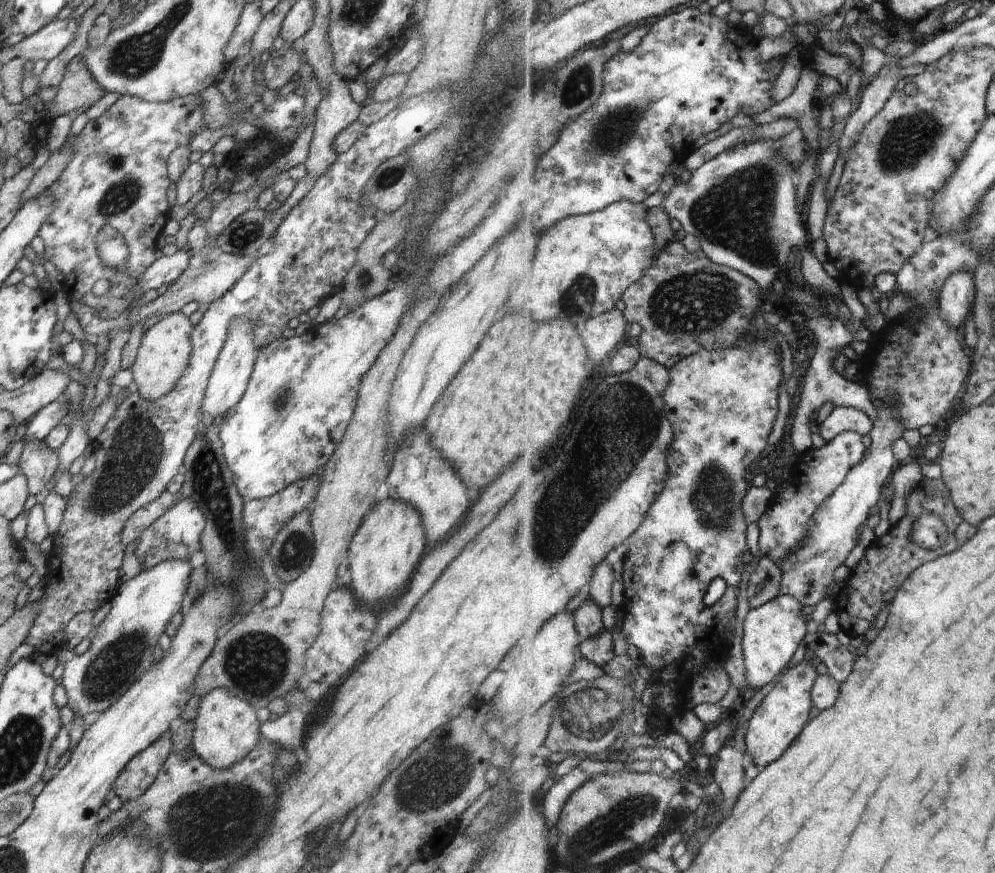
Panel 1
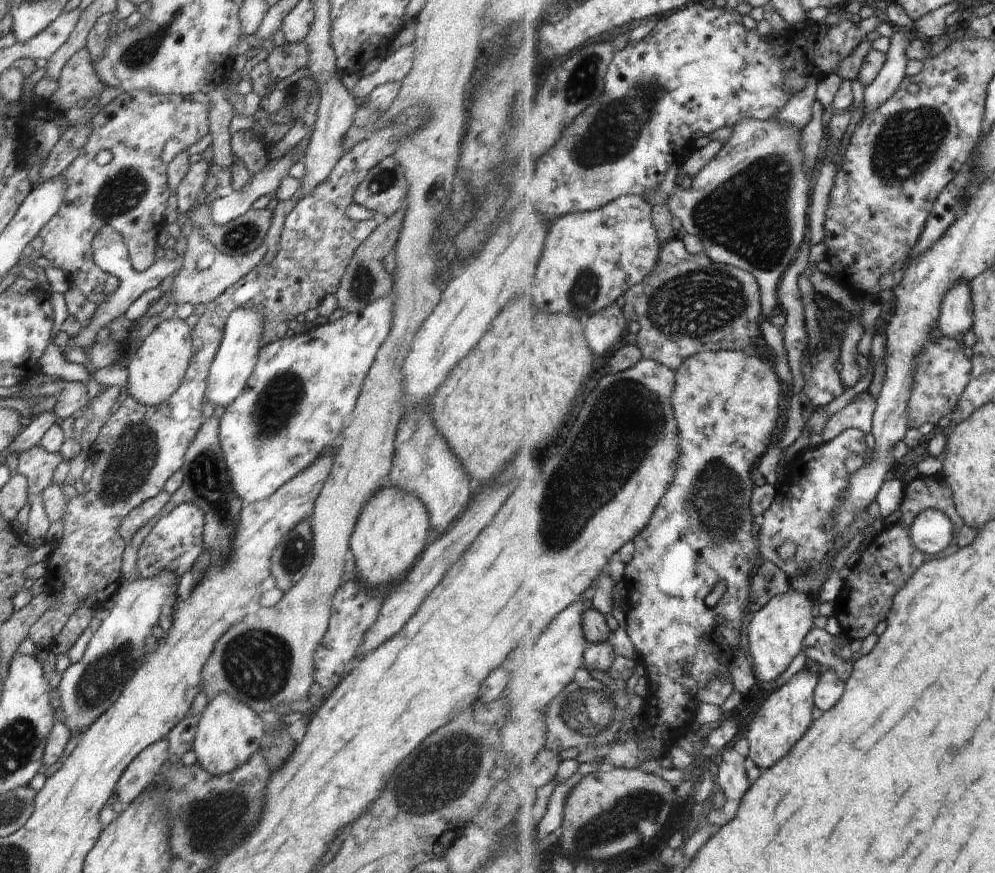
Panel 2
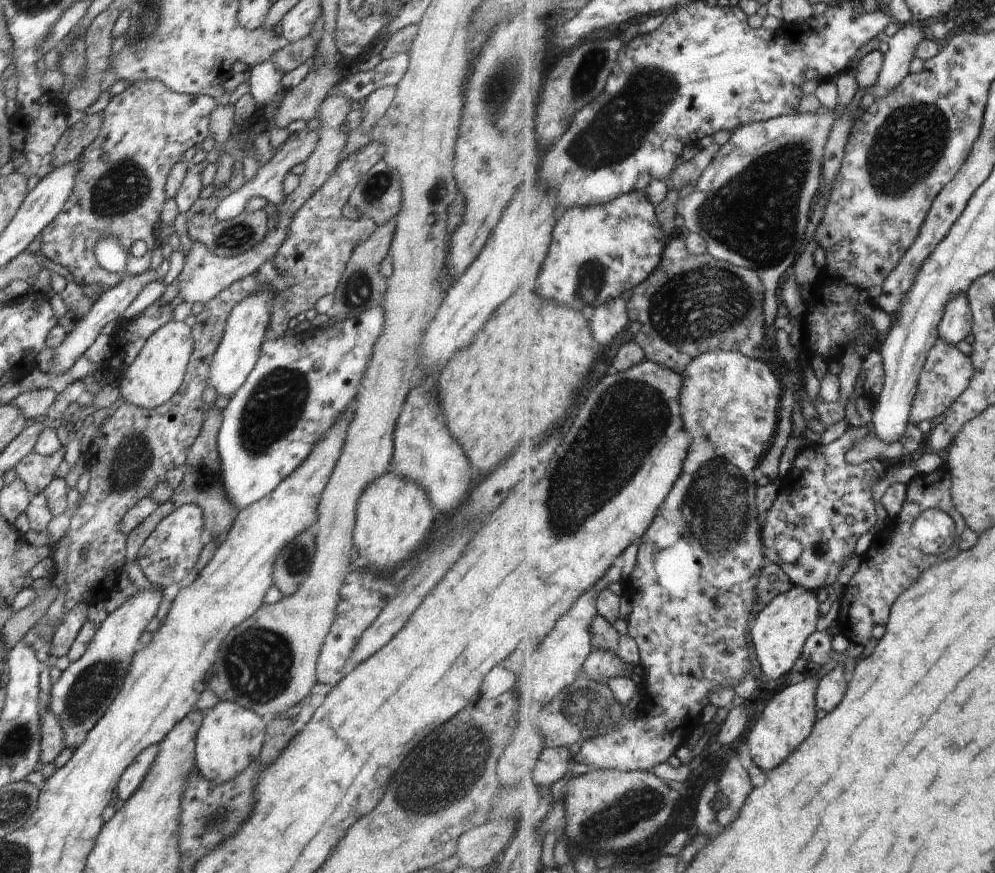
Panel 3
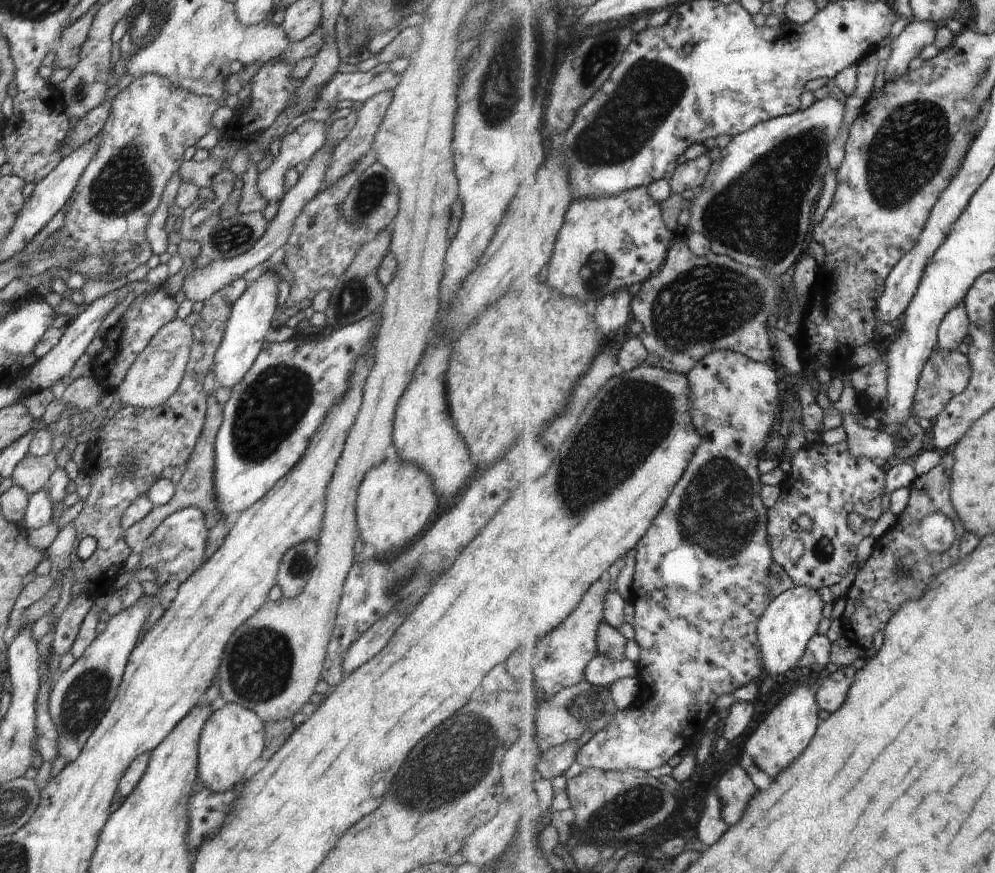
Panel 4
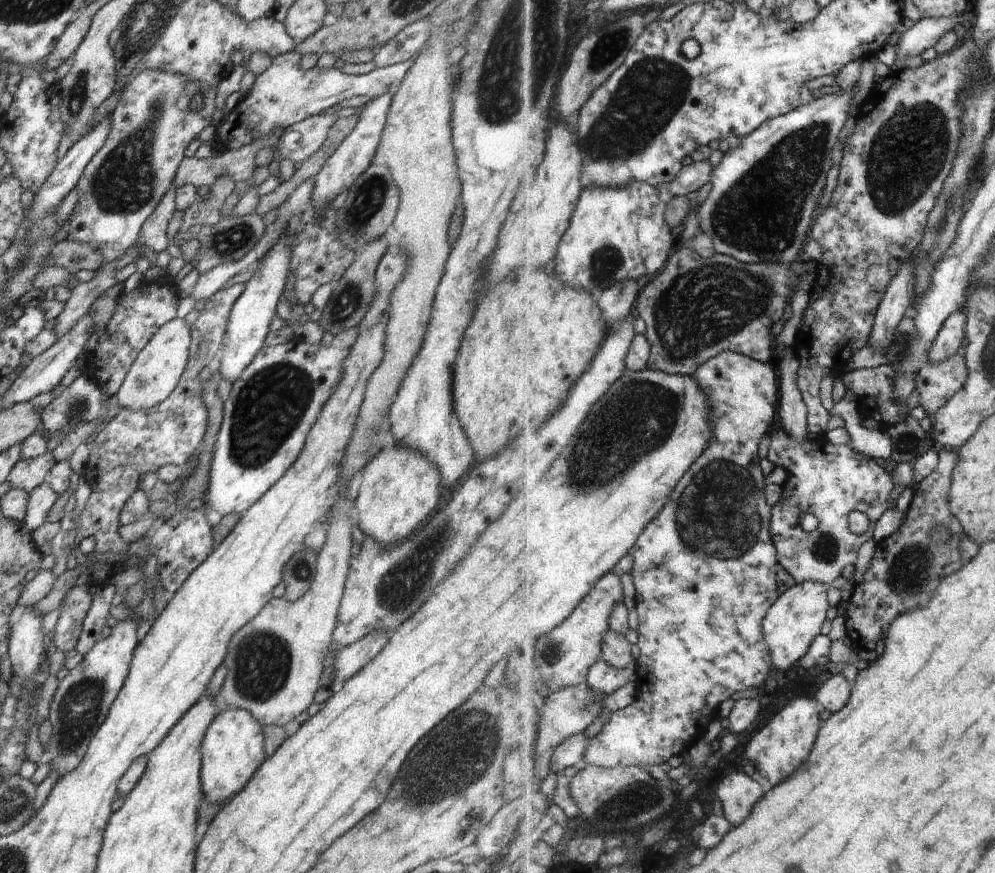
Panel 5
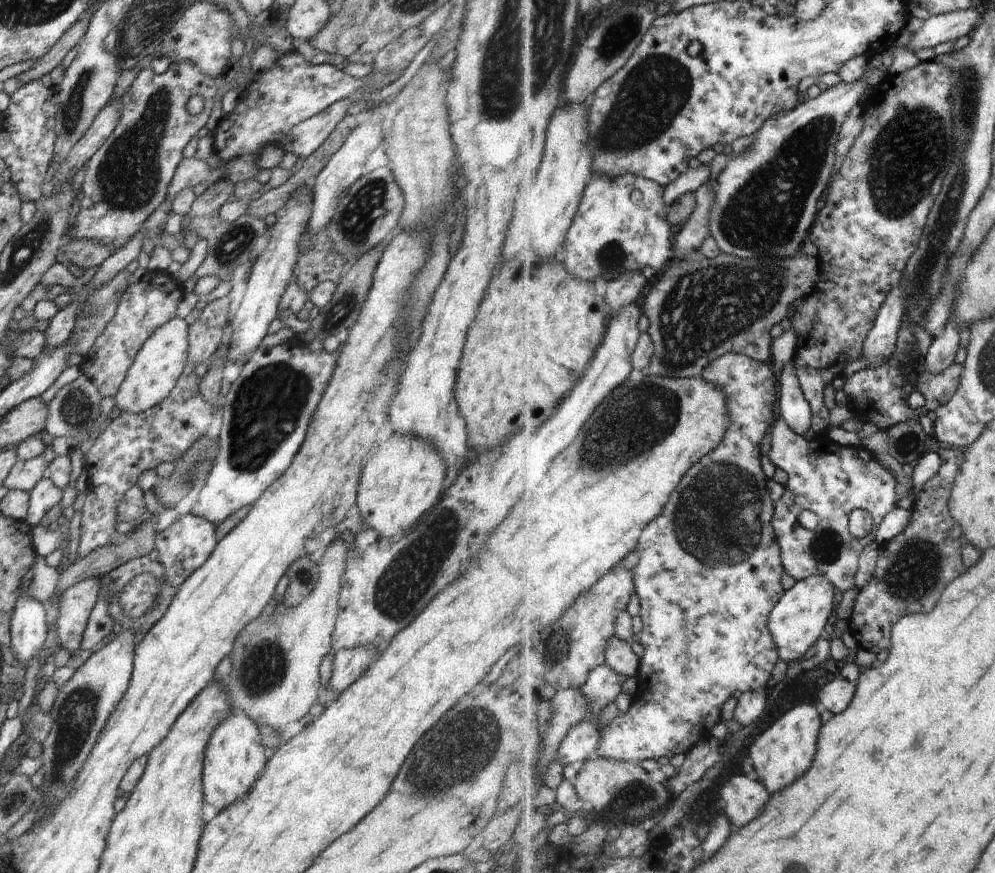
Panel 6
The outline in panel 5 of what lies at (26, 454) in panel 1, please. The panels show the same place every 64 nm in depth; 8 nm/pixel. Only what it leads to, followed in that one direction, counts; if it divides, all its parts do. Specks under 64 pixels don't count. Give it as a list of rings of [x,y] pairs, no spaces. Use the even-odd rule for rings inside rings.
[[[50,452],[28,460],[21,458],[10,471],[6,482],[11,488],[19,488],[30,493],[45,483],[46,476],[55,462],[54,455]]]

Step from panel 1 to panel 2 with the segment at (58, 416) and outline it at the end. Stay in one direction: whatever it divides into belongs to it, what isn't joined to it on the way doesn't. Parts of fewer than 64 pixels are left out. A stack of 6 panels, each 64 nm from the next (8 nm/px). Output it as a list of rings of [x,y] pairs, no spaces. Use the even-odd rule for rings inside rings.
[[[48,410],[40,415],[32,416],[30,420],[25,421],[23,430],[16,436],[16,439],[10,444],[5,456],[11,452],[17,452],[18,456],[26,450],[37,446],[40,440],[46,435],[46,432],[60,423],[60,419],[53,412]]]

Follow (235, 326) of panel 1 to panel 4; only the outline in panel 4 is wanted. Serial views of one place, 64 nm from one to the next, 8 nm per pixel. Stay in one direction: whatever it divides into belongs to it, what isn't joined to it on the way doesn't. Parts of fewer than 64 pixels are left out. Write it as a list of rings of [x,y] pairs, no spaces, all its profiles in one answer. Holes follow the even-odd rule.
[[[267,269],[246,288],[242,296],[232,306],[222,344],[214,357],[214,371],[212,372],[215,377],[212,383],[214,387],[224,386],[230,390],[238,382],[242,382],[246,372],[252,368],[254,360],[258,358],[258,354],[262,350],[266,334],[270,331],[270,324],[278,315],[276,299],[278,298],[279,283],[282,281],[278,272]]]

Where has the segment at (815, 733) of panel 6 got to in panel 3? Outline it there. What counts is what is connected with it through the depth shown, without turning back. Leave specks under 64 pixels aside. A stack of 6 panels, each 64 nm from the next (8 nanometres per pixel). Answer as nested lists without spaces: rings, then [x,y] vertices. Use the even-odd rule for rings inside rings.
[[[807,678],[805,681],[790,685],[779,692],[767,707],[754,728],[748,736],[749,749],[745,753],[746,757],[753,759],[757,766],[762,766],[764,770],[774,770],[778,768],[802,742],[808,740],[808,736],[814,730],[816,724],[816,712],[818,712],[817,690],[819,683],[816,678]]]

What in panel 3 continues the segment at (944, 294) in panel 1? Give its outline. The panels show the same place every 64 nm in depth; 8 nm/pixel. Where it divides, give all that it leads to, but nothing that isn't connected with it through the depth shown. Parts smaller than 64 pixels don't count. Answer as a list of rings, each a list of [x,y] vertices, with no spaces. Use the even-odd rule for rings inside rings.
[[[960,294],[948,304],[946,316],[940,325],[941,337],[954,346],[973,334],[974,315],[968,294]]]

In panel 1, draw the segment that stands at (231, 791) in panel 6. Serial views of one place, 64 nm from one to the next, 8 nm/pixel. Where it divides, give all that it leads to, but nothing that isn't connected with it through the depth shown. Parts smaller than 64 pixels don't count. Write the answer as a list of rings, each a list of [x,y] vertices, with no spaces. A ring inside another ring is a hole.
[[[217,687],[202,696],[198,704],[190,748],[214,769],[229,768],[243,760],[256,747],[260,738],[259,724],[256,710],[247,701],[241,700],[227,689]]]

